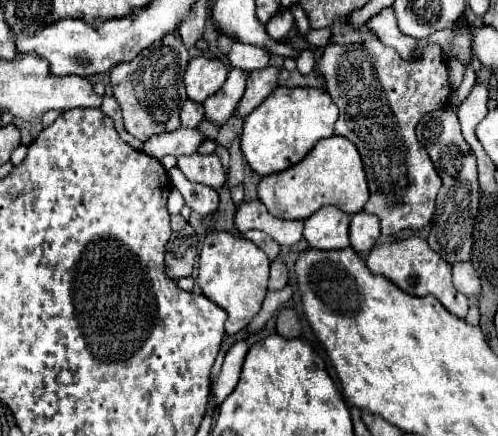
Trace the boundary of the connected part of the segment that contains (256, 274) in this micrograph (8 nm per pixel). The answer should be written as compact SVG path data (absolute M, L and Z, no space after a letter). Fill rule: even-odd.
M207 232L199 254L199 286L209 300L213 300L229 314L225 322L227 334L237 334L243 330L261 310L263 298L267 294L269 264L271 260L261 248L255 248L253 242L227 232Z

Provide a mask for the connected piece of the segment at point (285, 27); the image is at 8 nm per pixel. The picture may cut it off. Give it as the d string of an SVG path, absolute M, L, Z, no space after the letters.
M281 8L281 10L267 22L267 32L269 32L269 36L271 36L273 40L281 42L283 38L287 38L287 34L291 32L293 26L295 26L295 22L293 22L291 12L285 10L285 8Z

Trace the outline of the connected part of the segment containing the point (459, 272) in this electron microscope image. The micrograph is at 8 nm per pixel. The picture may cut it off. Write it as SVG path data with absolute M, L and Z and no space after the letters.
M469 260L451 266L451 272L453 272L453 284L461 294L465 294L467 298L479 296L479 284L481 282L479 282L479 276L477 276L477 272Z

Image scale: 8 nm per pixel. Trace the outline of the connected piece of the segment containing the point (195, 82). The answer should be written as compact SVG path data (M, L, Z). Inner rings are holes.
M193 58L185 72L187 96L195 102L203 102L213 96L227 80L227 68L215 58Z

